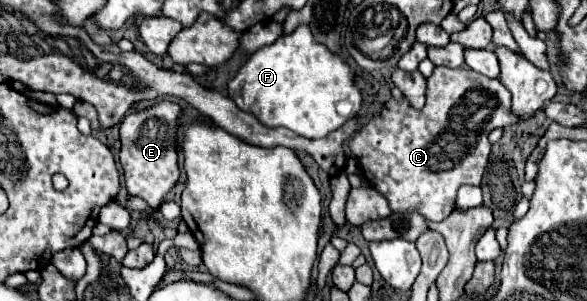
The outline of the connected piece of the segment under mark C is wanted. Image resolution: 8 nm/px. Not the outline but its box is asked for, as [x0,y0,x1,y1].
[350,67,518,221]

